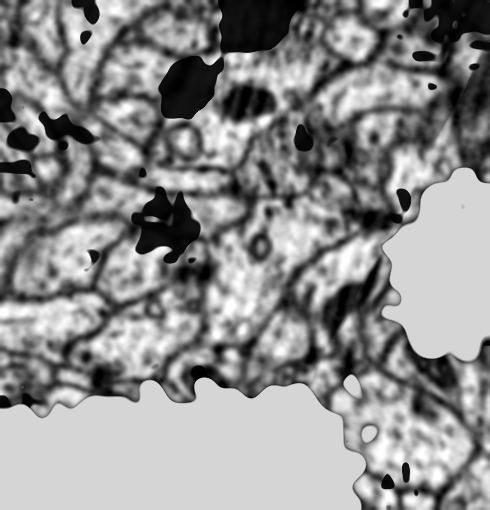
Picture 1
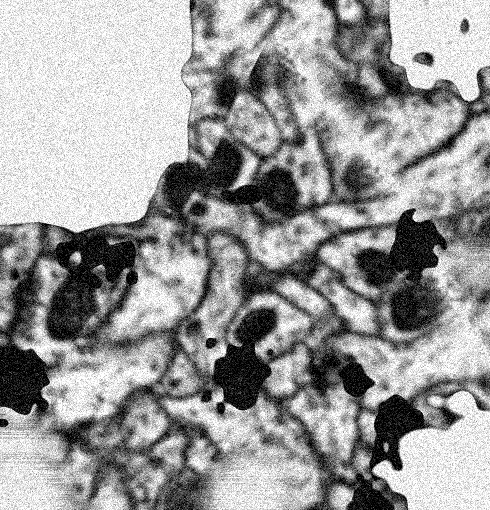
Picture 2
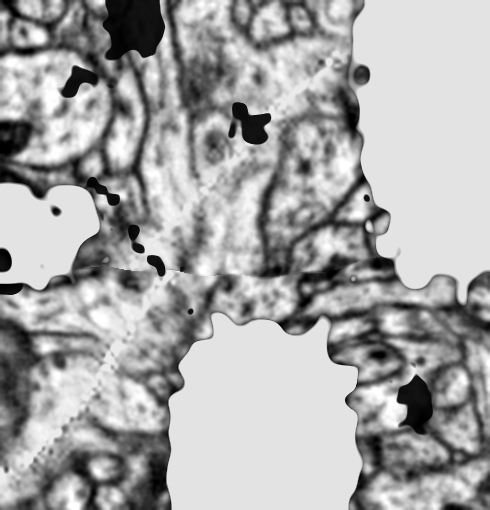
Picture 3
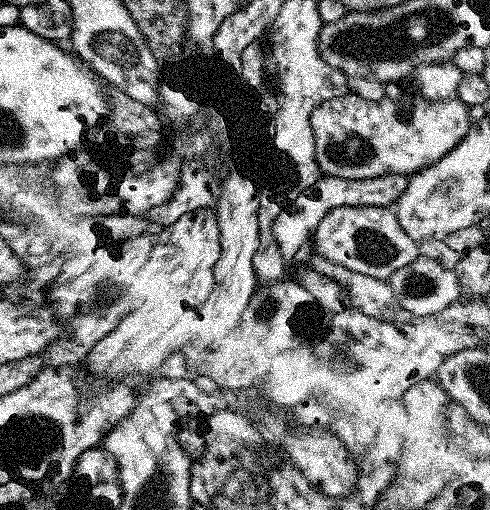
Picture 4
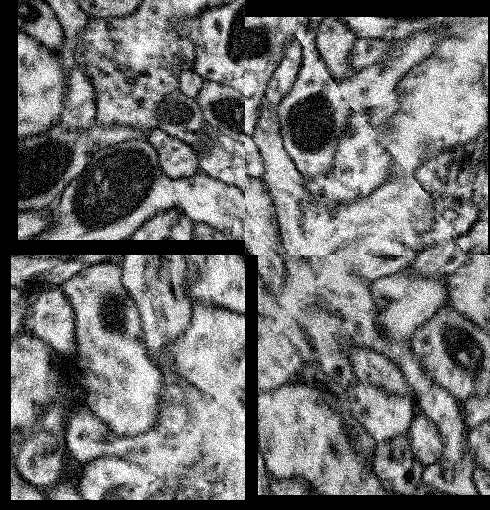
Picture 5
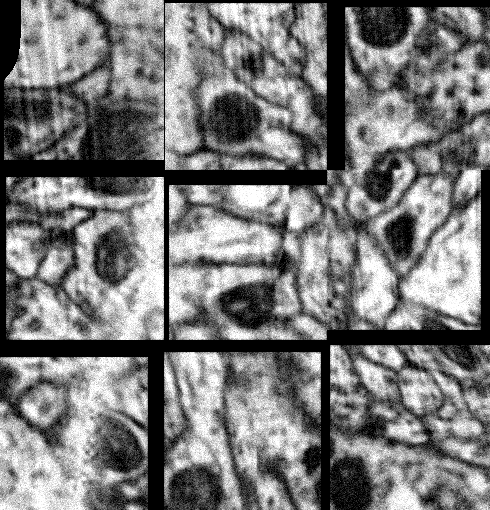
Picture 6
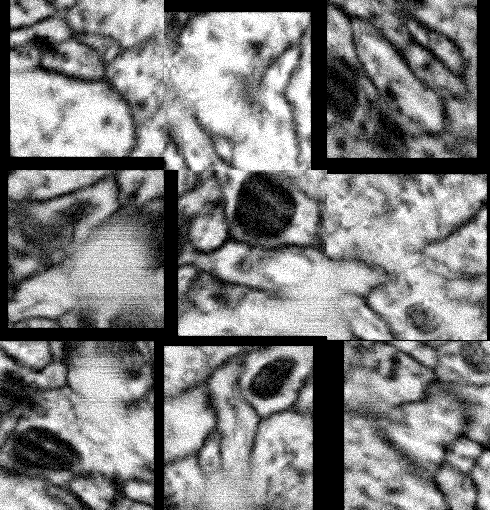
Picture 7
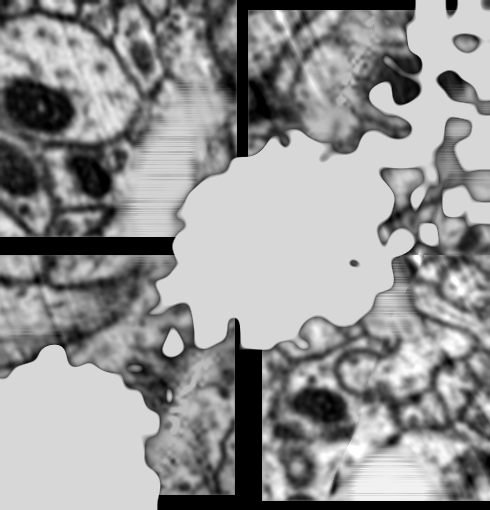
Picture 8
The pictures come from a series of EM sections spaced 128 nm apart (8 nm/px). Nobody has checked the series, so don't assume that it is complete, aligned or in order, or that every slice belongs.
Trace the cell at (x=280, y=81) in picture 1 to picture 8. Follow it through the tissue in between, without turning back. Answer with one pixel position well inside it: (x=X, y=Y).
(x=309, y=403)

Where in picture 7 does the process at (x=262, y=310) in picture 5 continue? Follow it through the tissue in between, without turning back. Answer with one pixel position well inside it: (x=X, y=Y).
(x=220, y=323)

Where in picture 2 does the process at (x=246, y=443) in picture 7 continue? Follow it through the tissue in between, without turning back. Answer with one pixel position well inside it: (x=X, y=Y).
(x=201, y=336)

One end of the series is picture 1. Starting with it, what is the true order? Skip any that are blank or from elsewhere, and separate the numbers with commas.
1, 3, 8, 4, 2, 7, 6, 5

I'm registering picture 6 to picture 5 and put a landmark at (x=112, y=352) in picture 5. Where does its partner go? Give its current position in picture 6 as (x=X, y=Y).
(x=111, y=294)

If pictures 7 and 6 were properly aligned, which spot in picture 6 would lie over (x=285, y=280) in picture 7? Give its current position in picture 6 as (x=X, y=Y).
(x=253, y=203)

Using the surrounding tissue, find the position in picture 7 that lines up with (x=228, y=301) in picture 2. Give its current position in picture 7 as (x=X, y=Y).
(x=246, y=358)

